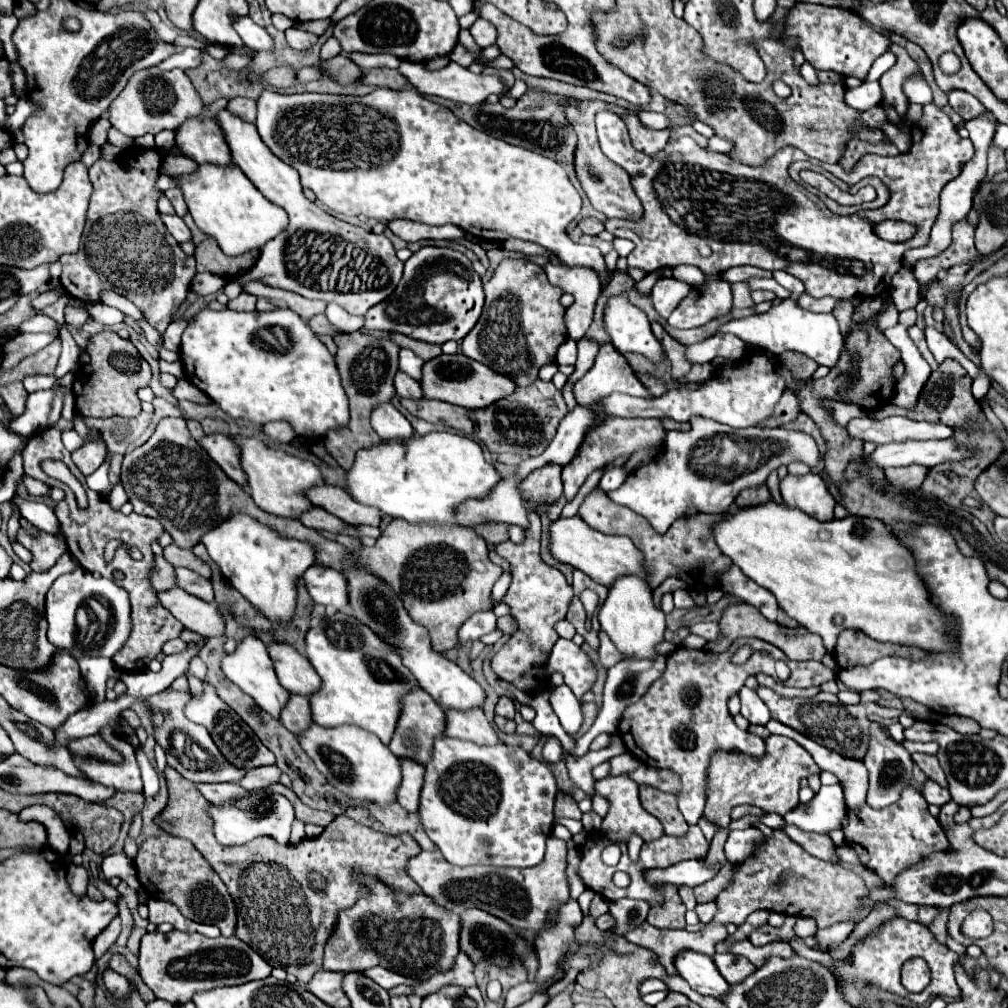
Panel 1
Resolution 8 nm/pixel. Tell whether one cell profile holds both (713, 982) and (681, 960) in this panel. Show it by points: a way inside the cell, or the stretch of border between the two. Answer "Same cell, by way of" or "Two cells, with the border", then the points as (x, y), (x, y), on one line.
Same cell, by way of (697, 969)

